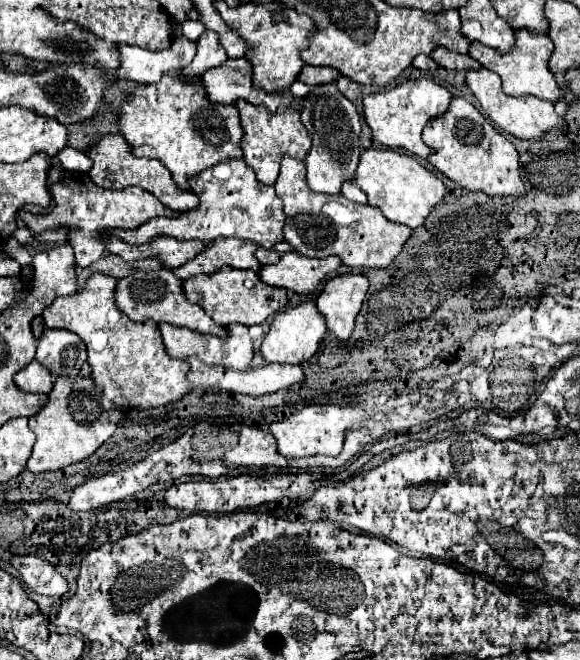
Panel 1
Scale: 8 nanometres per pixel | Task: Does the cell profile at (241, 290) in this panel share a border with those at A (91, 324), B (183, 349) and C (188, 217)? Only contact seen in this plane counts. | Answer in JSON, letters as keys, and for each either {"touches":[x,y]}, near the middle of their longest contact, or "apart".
{"A":"apart","B":{"touches":[237,322]},"C":"apart"}

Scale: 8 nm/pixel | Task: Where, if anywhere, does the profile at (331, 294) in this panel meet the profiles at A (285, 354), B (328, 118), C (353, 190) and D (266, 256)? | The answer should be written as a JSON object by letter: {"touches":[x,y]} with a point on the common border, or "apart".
{"A":{"touches":[321,314]},"B":"apart","C":"apart","D":"apart"}

